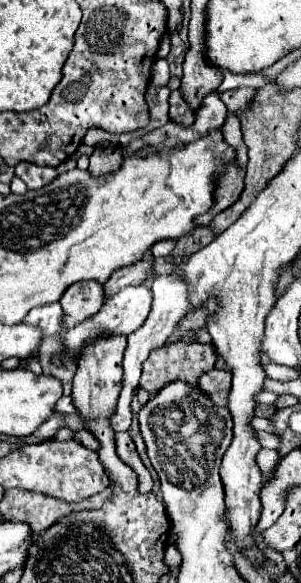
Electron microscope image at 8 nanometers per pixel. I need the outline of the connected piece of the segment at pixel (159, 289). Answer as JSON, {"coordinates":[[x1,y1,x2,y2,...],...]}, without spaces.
{"coordinates":[[169,274,169,276,159,276,159,278,155,278,151,290,153,290,153,308,151,308,149,318,145,320,145,324,143,324,137,332,133,332,133,334,127,336,127,338,129,338,129,344,127,344,125,358,123,358,123,388,121,388,121,394,119,394,115,418,111,420,111,422,113,422,113,428,115,428,117,432,129,430,129,426,131,426,131,422,133,422,131,400,133,400,133,392,139,388,139,376,141,376,141,366,143,366,145,358,149,356,149,352,151,352,153,348,163,346,163,344,167,342,167,338,175,332,175,326,179,324,179,320,183,318,183,314,185,314,187,308,189,308,189,302,187,302,187,296,189,296,187,284,185,284,181,278,177,278,177,276,171,278,171,274]]}

